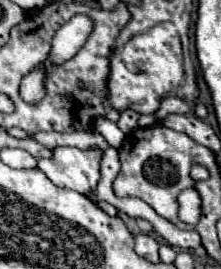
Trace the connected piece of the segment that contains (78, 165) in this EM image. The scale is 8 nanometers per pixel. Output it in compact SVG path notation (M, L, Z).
M56 147L48 159L38 159L38 169L58 187L88 193L100 179L100 153Z

